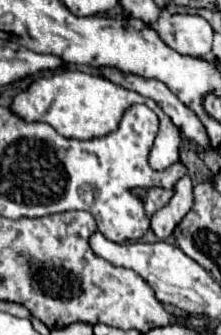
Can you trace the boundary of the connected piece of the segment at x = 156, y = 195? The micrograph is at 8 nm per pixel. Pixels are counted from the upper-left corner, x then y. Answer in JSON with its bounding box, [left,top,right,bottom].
[146,190,166,216]

